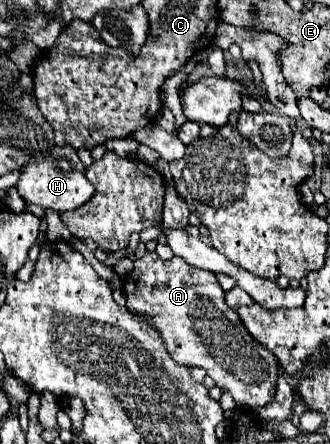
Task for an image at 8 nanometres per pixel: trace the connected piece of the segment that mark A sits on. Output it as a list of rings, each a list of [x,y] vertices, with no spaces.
[[[147,251],[141,259],[135,259],[123,291],[133,313],[151,317],[151,323],[161,331],[169,355],[179,365],[205,369],[223,391],[231,393],[237,407],[255,411],[273,399],[279,377],[277,359],[249,337],[237,311],[225,303],[225,291],[215,273],[189,267],[179,257],[163,261],[155,251]]]

